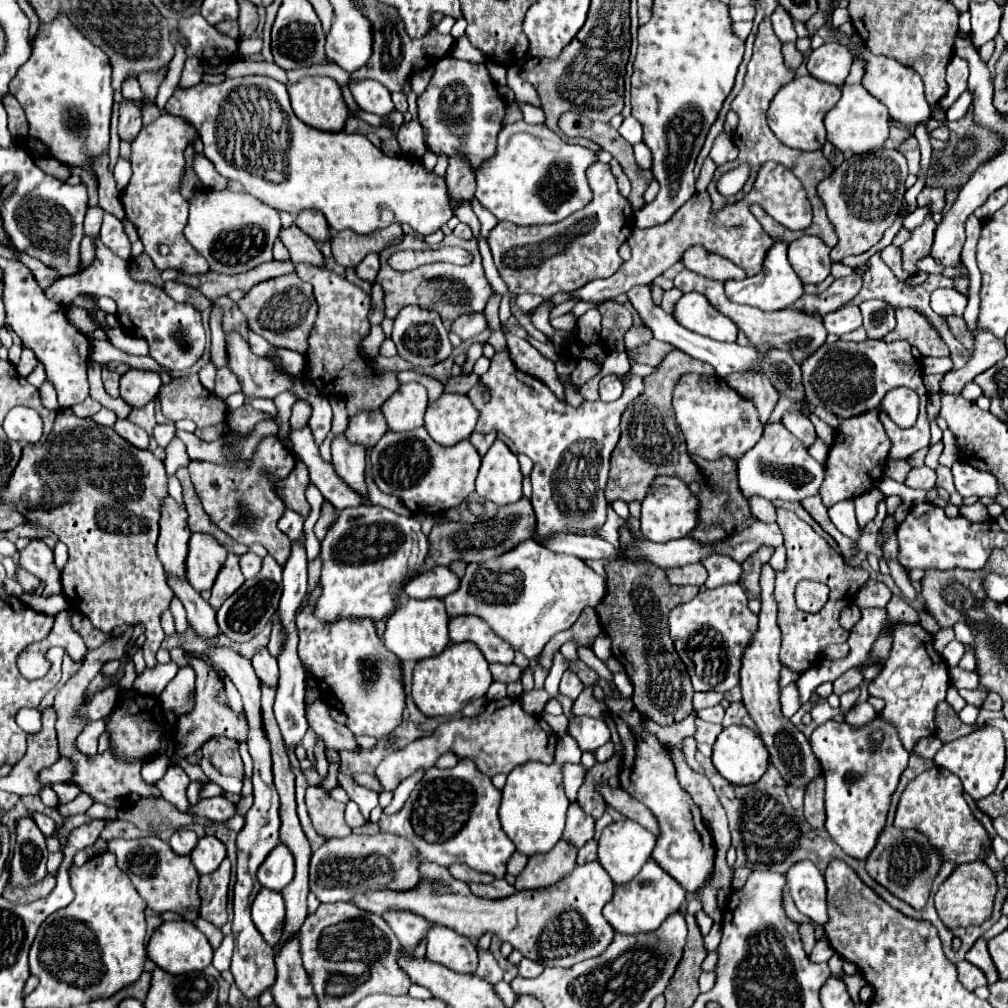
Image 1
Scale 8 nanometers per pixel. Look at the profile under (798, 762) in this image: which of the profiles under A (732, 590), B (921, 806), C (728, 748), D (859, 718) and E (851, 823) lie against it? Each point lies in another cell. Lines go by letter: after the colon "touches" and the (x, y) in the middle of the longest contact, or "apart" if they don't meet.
A: touches (746, 648)
B: apart
C: touches (764, 745)
D: apart
E: touches (815, 756)

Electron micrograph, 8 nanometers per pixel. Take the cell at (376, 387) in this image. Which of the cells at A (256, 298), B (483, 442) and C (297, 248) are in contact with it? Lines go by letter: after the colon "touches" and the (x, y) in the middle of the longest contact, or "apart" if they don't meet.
A: touches (316, 303)
B: apart
C: touches (309, 263)

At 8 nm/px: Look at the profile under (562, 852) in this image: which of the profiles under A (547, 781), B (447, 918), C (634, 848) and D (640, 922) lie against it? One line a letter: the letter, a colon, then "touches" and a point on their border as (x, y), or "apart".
A: touches (546, 851)
B: touches (547, 885)
C: apart
D: apart

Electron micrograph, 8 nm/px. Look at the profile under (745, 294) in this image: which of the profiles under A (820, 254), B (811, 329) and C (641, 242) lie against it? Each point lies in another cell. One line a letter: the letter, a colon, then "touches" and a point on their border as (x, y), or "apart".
A: touches (792, 266)
B: touches (749, 305)
C: touches (763, 263)

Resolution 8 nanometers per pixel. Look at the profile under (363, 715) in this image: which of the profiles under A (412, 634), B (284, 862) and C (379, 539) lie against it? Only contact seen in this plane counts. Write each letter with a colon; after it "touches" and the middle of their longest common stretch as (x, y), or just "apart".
A: touches (391, 651)
B: apart
C: touches (336, 618)

